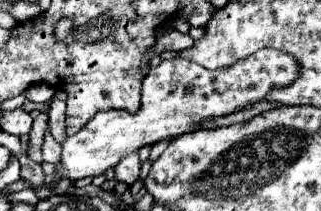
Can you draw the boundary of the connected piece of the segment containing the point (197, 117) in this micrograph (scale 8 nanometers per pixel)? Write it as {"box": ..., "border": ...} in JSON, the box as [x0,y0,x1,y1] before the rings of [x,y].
{"box":[53,49,297,181],"border":[[[261,49],[233,67],[219,71],[209,71],[183,57],[161,61],[161,65],[151,69],[143,79],[143,101],[137,113],[115,109],[97,113],[77,135],[69,135],[63,141],[61,161],[53,165],[55,179],[77,181],[83,177],[95,177],[109,167],[115,167],[125,155],[139,151],[143,145],[197,131],[205,117],[229,115],[261,101],[269,89],[289,85],[297,75],[297,61],[277,49]]]}

